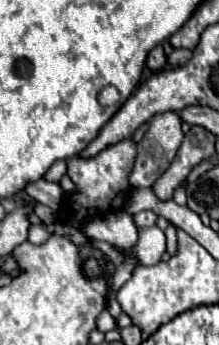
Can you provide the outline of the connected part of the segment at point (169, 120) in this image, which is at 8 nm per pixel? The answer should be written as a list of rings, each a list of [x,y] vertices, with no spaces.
[[[175,111],[157,113],[149,119],[145,137],[137,143],[137,157],[129,175],[131,187],[151,187],[175,159],[183,141],[181,117]]]

